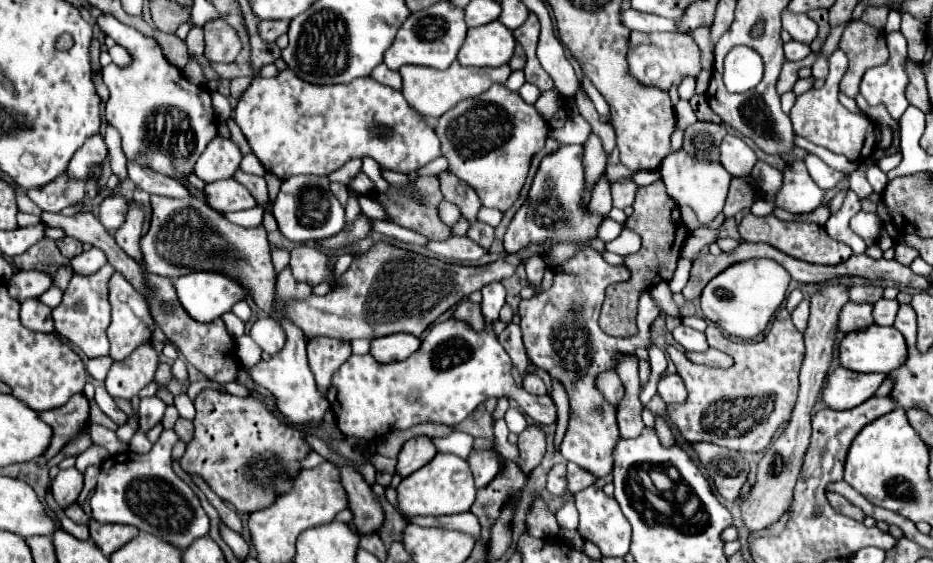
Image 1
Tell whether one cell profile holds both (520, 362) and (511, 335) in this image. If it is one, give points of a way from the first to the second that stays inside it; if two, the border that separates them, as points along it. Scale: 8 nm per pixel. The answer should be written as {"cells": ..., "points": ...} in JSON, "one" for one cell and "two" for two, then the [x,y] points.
{"cells":"one","points":[[516,348]]}

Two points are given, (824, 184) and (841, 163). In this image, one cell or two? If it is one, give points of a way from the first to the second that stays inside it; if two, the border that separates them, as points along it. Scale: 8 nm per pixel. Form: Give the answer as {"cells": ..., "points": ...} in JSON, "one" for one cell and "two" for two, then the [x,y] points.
{"cells":"two","points":[[809,154],[815,154],[816,156],[819,156],[828,166],[830,166],[830,168],[838,170],[838,172],[842,172],[847,176]]}

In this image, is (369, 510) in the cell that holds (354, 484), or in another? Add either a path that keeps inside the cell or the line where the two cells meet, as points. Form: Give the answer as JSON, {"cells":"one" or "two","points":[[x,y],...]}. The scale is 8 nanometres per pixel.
{"cells":"one","points":[[368,496]]}

